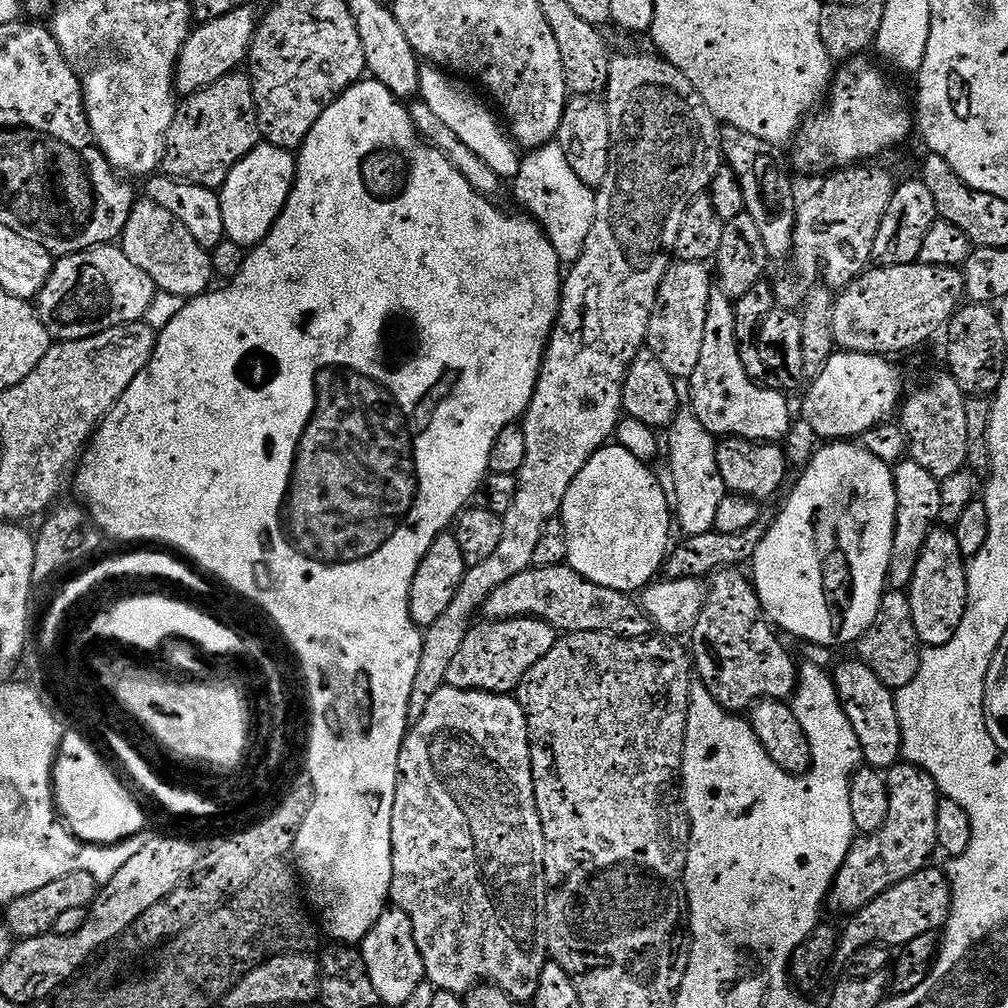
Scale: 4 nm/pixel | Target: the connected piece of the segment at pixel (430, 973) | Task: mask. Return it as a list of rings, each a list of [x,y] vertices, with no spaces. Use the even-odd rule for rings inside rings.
[[[467,688],[440,689],[428,700],[424,713],[415,717],[404,738],[398,758],[400,776],[396,779],[394,814],[392,815],[392,890],[390,900],[410,918],[414,942],[422,956],[428,983],[444,994],[464,994],[481,982],[491,981],[512,1000],[524,1006],[535,1001],[540,968],[549,959],[548,938],[542,927],[548,883],[544,877],[544,835],[534,794],[532,777],[532,743],[528,740],[528,719],[519,699],[512,694],[477,692]]]

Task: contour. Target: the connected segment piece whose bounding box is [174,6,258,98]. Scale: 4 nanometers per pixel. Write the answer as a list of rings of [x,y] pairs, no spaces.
[[[245,6],[222,14],[210,22],[193,27],[188,33],[188,41],[180,51],[180,61],[176,64],[174,88],[181,97],[187,98],[204,88],[209,88],[224,76],[237,71],[247,61],[248,50],[252,46],[252,35],[256,32],[258,16]]]

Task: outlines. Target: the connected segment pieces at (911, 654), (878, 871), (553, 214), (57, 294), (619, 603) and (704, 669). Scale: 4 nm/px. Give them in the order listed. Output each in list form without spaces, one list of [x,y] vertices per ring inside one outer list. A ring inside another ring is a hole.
[[[900,590],[885,591],[878,618],[866,630],[866,634],[858,641],[859,659],[863,660],[887,688],[899,690],[907,686],[918,674],[922,645],[918,638],[918,630],[914,630],[914,614],[910,610],[907,595]]]
[[[901,762],[887,769],[890,814],[878,831],[864,834],[853,844],[834,878],[826,901],[827,911],[855,914],[878,894],[898,886],[906,878],[929,867],[932,851],[937,851],[938,802],[942,799],[934,778],[914,764]]]
[[[559,143],[531,149],[521,159],[514,184],[517,198],[524,203],[523,211],[548,235],[550,246],[554,246],[560,261],[568,266],[575,264],[586,246],[586,238],[590,238],[590,226],[594,226],[596,192],[588,188],[574,170],[570,170],[568,156]]]
[[[105,246],[59,257],[53,263],[46,286],[40,291],[38,311],[42,326],[46,326],[53,341],[81,340],[90,338],[102,330],[110,330],[114,326],[135,325],[136,320],[147,314],[155,296],[158,296],[158,289],[150,274],[146,274],[146,270],[138,270],[138,266],[134,266],[134,262],[126,258],[123,247]]]
[[[567,563],[549,568],[531,567],[522,574],[514,574],[510,582],[502,582],[494,594],[485,600],[482,616],[485,621],[516,620],[520,616],[533,616],[545,620],[564,634],[574,632],[608,632],[612,636],[624,636],[628,640],[643,640],[654,632],[652,619],[644,613],[627,592],[598,586],[582,574],[568,567]]]
[[[730,567],[711,577],[704,609],[690,634],[690,655],[699,683],[705,684],[708,693],[733,714],[751,709],[758,700],[787,701],[796,690],[798,675],[797,662],[780,645],[781,637],[760,607],[755,584],[740,572]]]

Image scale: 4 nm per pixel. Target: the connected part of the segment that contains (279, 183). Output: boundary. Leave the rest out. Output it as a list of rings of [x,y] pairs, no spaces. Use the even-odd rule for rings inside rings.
[[[261,142],[230,170],[218,195],[222,206],[224,234],[229,241],[251,250],[270,234],[274,222],[282,214],[296,183],[296,156],[289,149]]]

